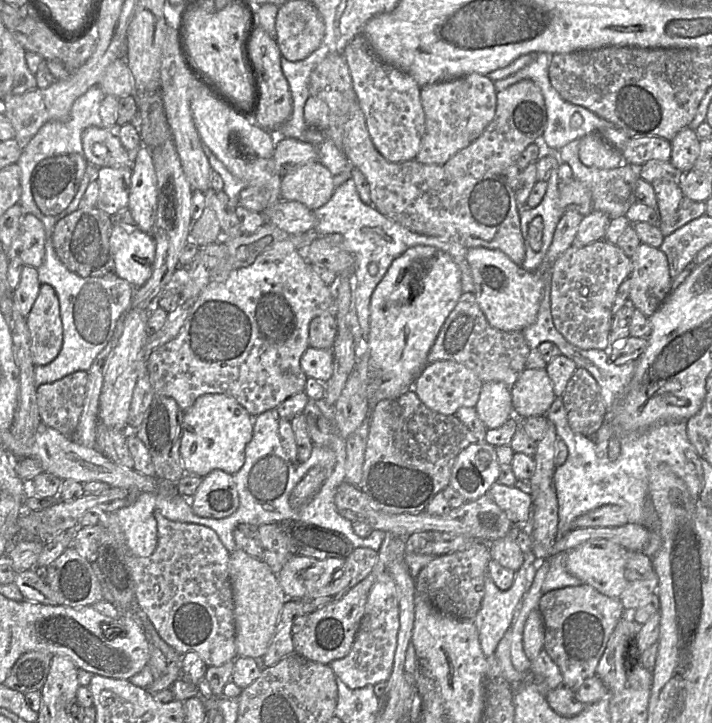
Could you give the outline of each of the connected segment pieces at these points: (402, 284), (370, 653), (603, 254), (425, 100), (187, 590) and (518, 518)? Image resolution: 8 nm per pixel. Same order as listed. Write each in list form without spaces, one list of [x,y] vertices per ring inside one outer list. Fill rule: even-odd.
[[[412,247],[391,263],[372,293],[369,332],[365,345],[358,352],[354,368],[365,387],[369,417],[379,402],[396,399],[413,388],[416,378],[428,364],[428,353],[440,329],[462,294],[461,272],[457,264],[449,254],[435,247]]]
[[[384,572],[378,576],[368,593],[364,614],[350,652],[345,657],[328,664],[336,678],[339,678],[350,689],[386,682],[393,668],[398,630],[399,601],[397,589],[388,572]]]
[[[605,240],[565,251],[553,264],[550,277],[551,315],[557,331],[580,349],[606,349],[617,291],[631,273],[630,258]]]
[[[478,73],[422,87],[420,97],[425,114],[425,132],[416,160],[422,164],[444,166],[456,153],[469,146],[493,120],[497,106],[497,94],[495,83],[485,74]]]
[[[158,512],[157,546],[148,557],[138,557],[125,548],[125,561],[129,566],[135,585],[135,596],[141,610],[146,613],[160,637],[177,653],[196,652],[208,666],[221,666],[237,656],[234,619],[234,602],[229,577],[230,552],[218,535],[209,527],[170,521]]]
[[[495,482],[486,494],[492,497],[514,525],[524,525],[530,522],[532,495],[529,491]]]

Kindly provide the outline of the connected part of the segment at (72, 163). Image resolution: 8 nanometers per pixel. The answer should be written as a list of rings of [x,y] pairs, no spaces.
[[[81,154],[53,156],[39,162],[31,178],[31,190],[40,211],[56,216],[73,200],[83,179],[87,161]]]

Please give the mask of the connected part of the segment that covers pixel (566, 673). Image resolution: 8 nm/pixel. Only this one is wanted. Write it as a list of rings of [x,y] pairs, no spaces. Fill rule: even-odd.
[[[585,583],[543,594],[538,610],[545,627],[543,649],[559,667],[563,685],[575,690],[584,679],[596,675],[597,665],[610,635],[626,610],[619,598],[606,596]]]

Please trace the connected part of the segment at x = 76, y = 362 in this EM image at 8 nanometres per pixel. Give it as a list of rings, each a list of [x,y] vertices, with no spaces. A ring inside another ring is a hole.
[[[47,240],[43,263],[37,267],[41,284],[49,284],[57,294],[63,326],[63,343],[59,354],[48,364],[36,365],[36,386],[53,382],[78,370],[88,371],[98,354],[111,339],[116,323],[131,305],[135,288],[115,272],[102,277],[83,278],[69,271],[59,260]]]

